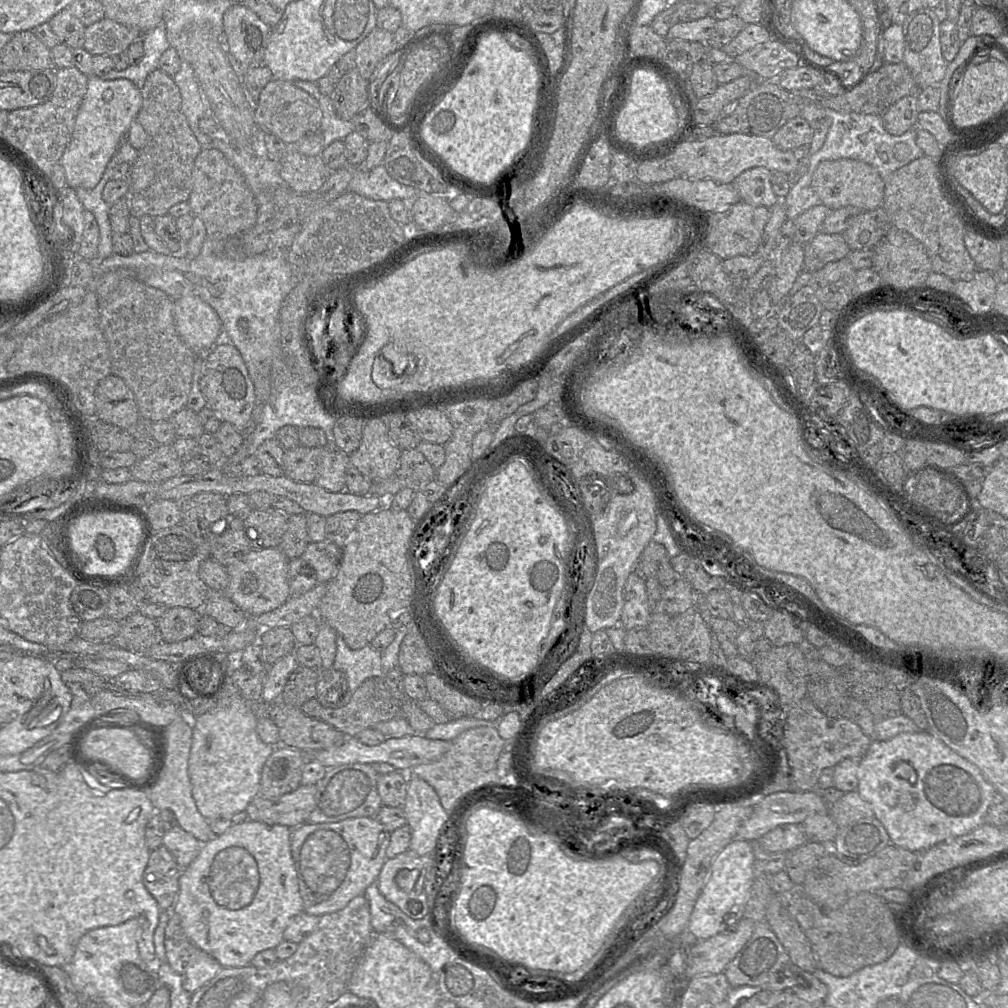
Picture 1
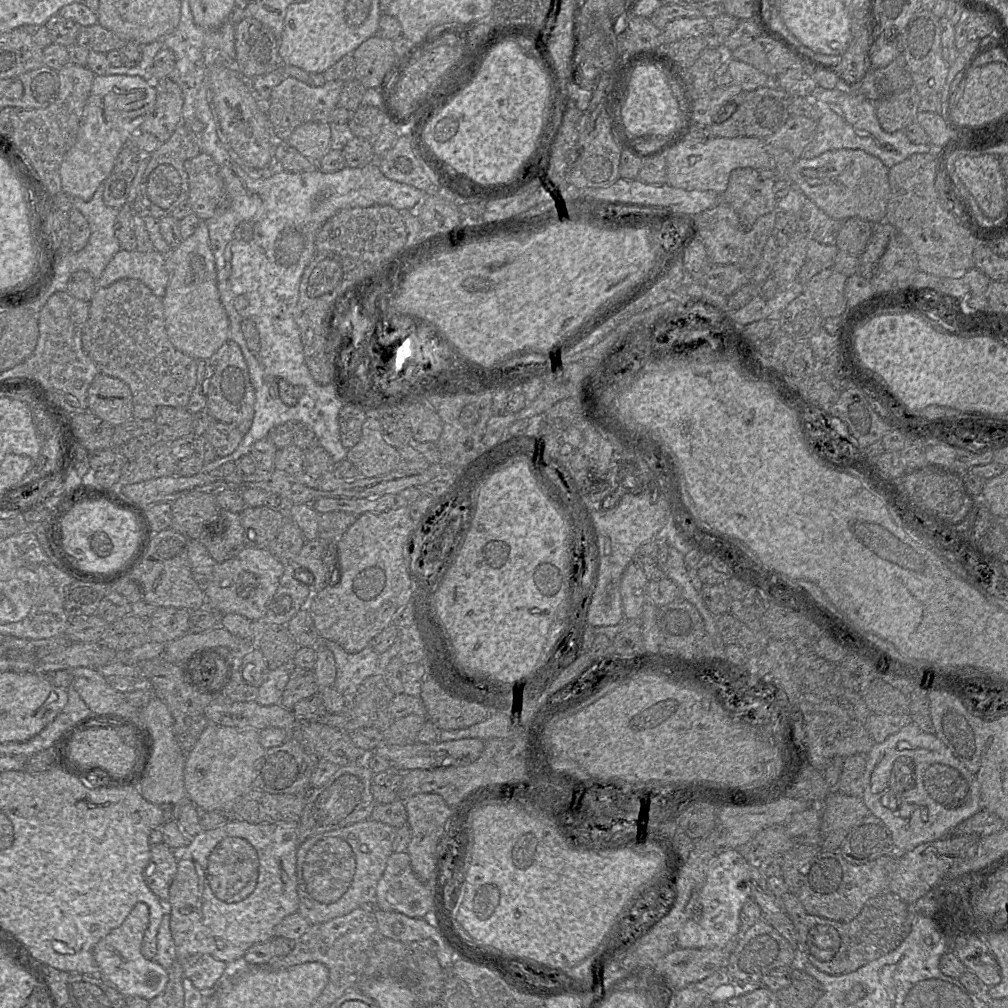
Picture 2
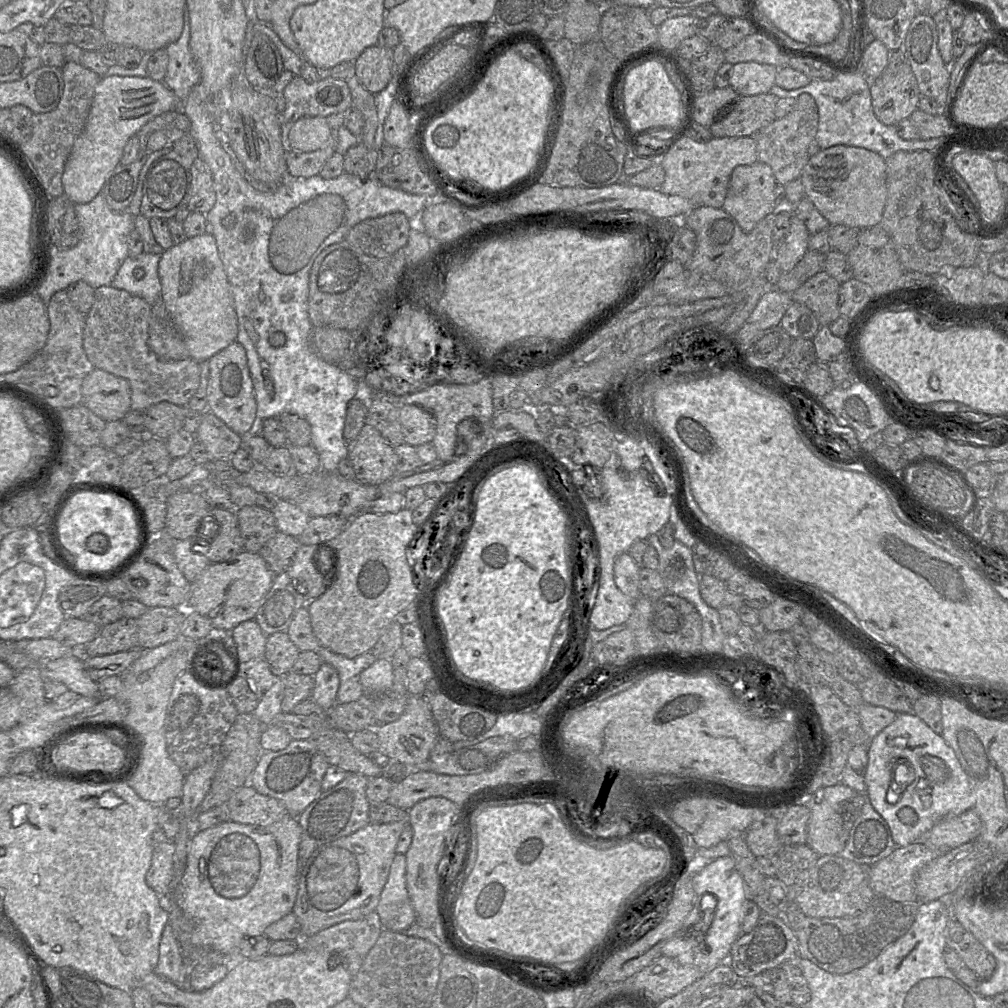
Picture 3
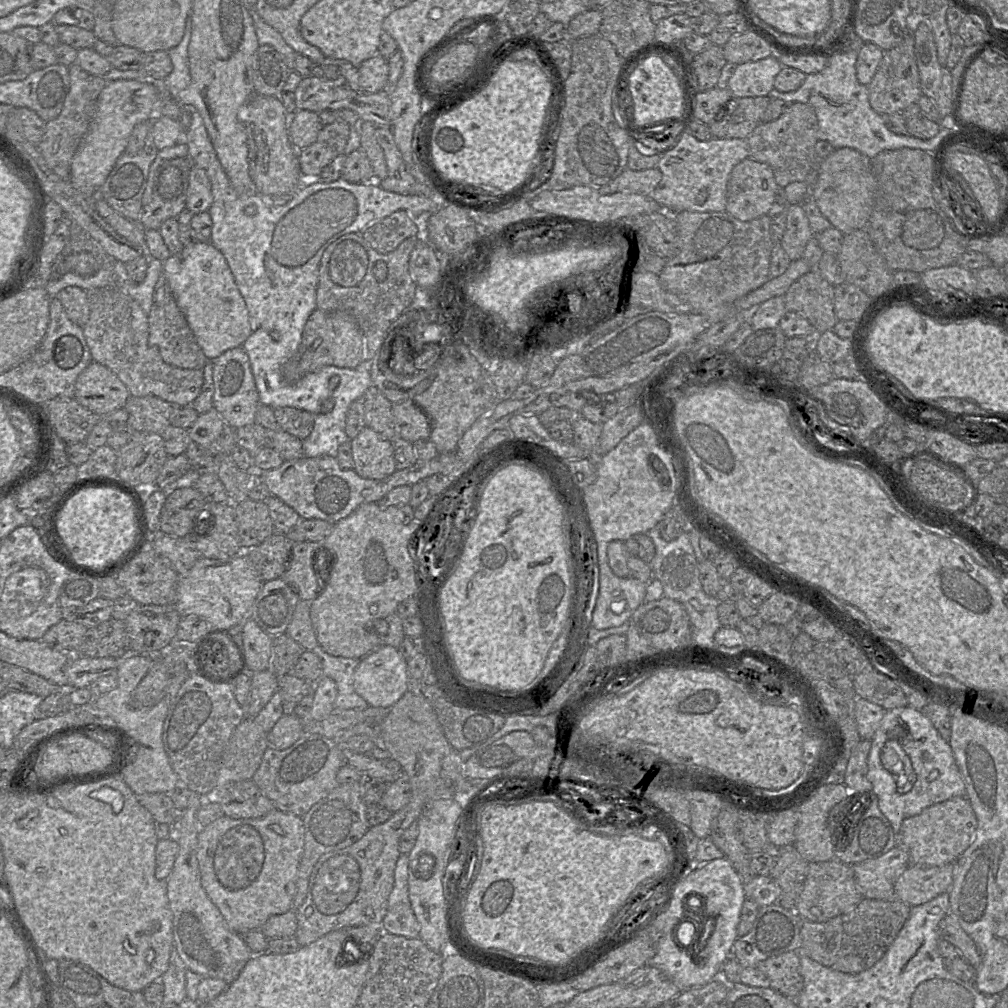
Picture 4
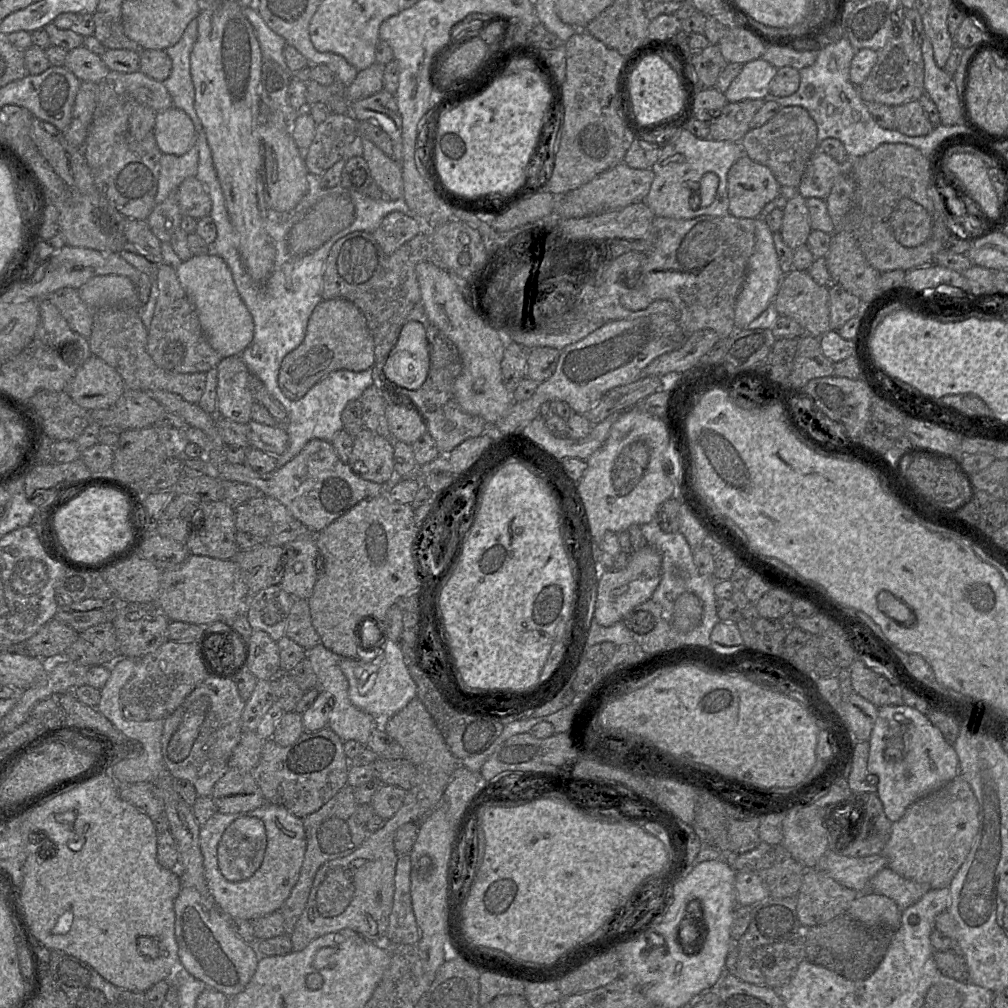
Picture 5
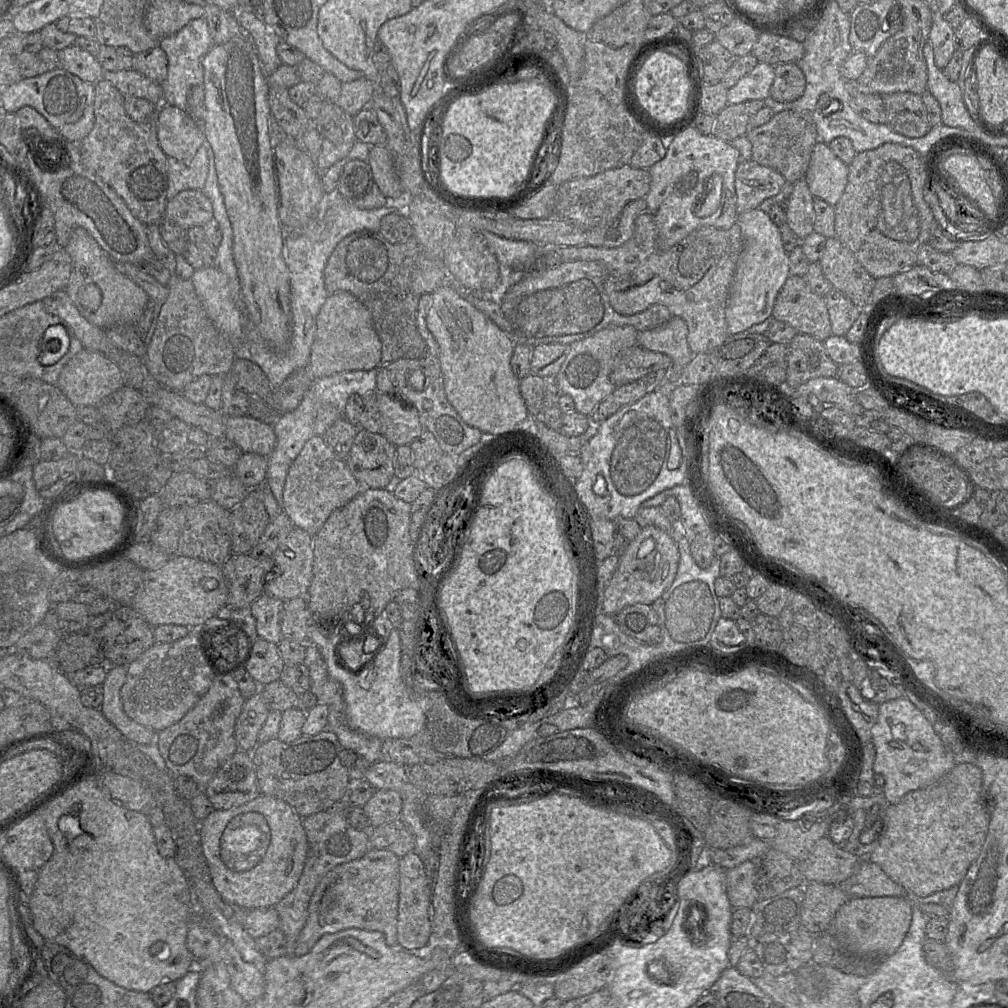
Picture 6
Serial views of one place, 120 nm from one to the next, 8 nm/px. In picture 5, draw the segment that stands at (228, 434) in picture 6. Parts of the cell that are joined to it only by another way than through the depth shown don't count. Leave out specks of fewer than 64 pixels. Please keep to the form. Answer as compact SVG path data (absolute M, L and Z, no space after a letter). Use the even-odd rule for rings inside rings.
M253 420L245 424L250 448L256 448L273 456L282 455L289 444L289 436L283 426L267 426Z

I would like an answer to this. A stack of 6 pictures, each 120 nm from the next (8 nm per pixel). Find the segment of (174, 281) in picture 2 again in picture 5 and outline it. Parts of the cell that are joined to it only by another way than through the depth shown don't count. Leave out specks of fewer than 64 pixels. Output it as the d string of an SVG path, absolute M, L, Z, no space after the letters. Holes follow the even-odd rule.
M215 254L193 255L176 268L179 282L195 307L211 347L222 357L240 356L254 336L253 318L242 301L226 262Z

